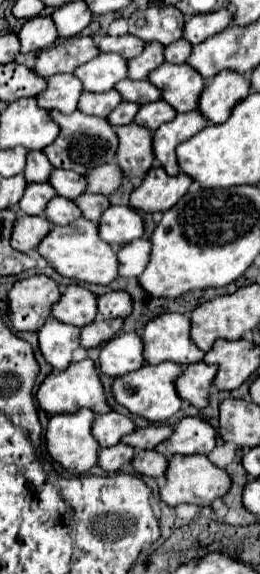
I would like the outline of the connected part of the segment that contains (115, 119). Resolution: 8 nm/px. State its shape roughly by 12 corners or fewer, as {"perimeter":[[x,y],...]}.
{"perimeter":[[121,102],[109,116],[111,126],[131,124],[139,104]]}

